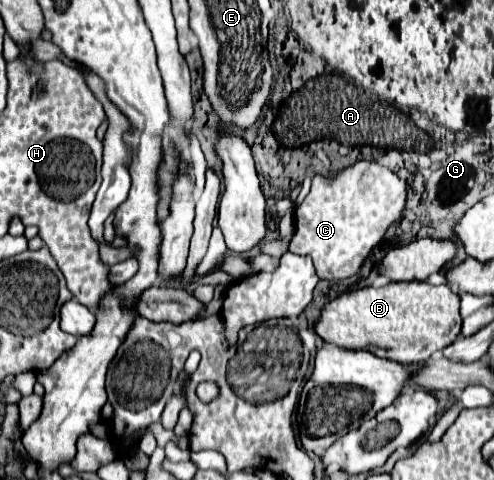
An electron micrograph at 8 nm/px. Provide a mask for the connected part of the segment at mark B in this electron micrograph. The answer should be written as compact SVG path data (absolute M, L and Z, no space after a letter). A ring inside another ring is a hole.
M394 281L384 287L364 287L342 293L334 301L326 303L320 321L316 323L316 333L328 343L346 349L366 349L378 357L394 359L404 365L424 363L434 351L448 347L460 335L460 331L460 295L454 293L448 285L430 285L426 281Z

